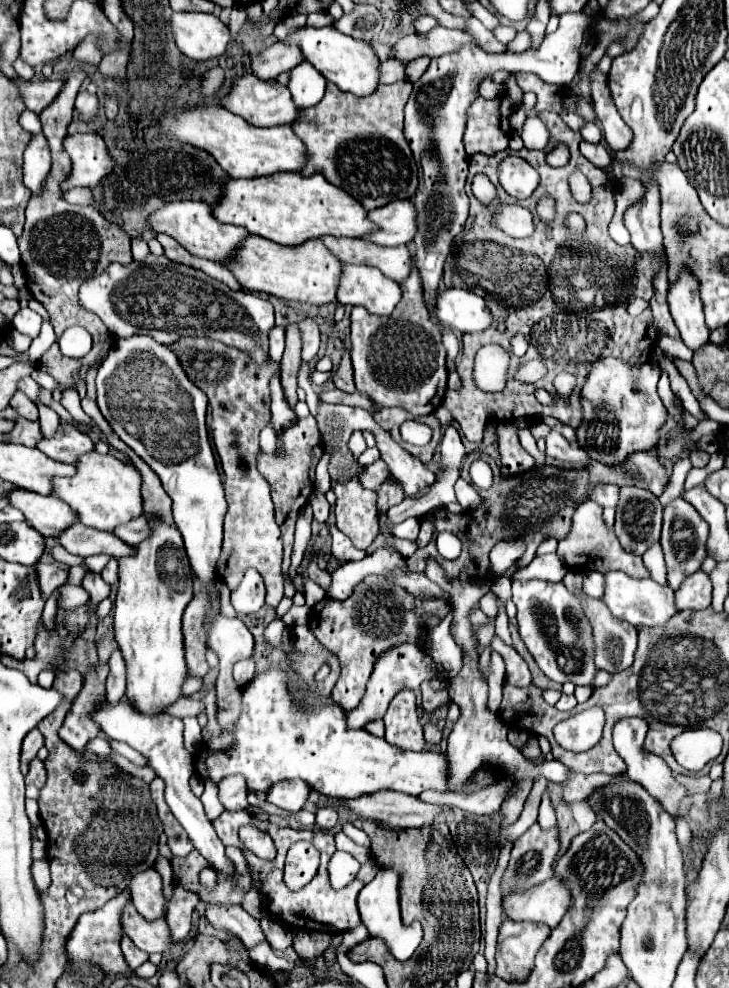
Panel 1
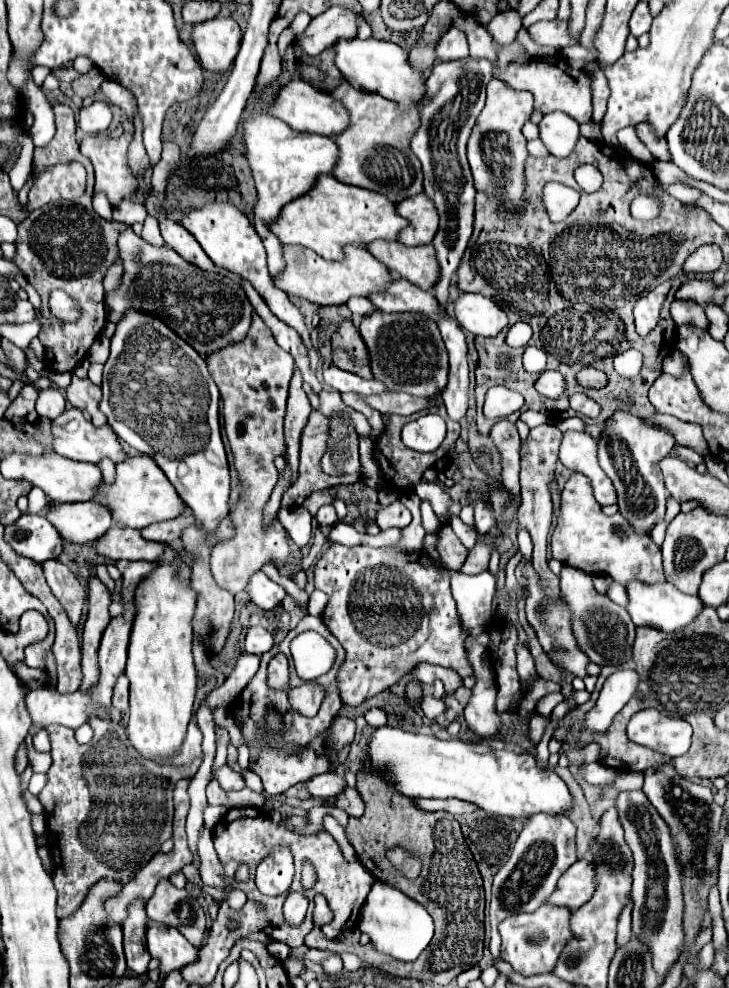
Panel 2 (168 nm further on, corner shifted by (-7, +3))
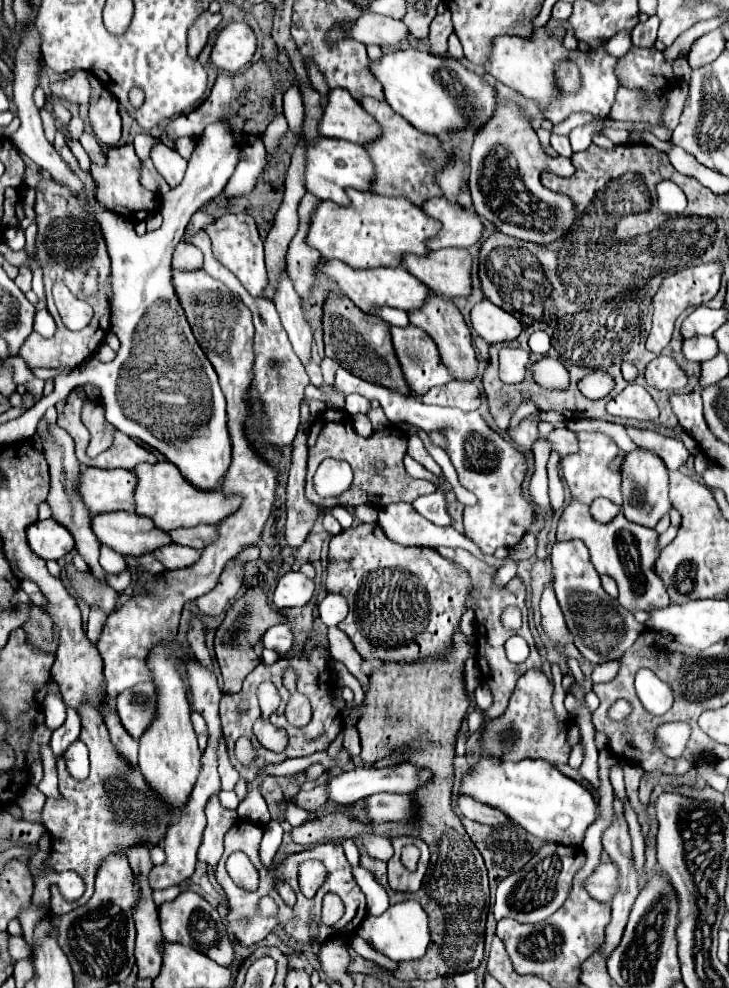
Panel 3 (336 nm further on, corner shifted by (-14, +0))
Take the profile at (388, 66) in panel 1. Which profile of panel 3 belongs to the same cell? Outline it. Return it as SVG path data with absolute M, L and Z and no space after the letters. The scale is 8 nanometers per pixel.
M447 9L445 13L437 15L431 23L429 53L437 57L447 57L447 37L451 33L453 33L453 21L451 21L451 11Z

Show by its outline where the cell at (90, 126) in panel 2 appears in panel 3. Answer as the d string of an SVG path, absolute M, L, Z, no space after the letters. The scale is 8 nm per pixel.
M83 131L79 141L81 141L83 149L89 153L93 163L101 163L103 161L103 149L101 149L101 145L97 143L97 139L95 139L95 135L91 131Z

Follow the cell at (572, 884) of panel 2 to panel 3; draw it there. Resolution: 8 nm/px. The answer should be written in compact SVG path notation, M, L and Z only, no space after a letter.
M601 863L599 869L595 869L595 873L585 881L583 885L587 889L587 893L599 901L599 903L607 903L613 899L613 895L617 893L617 869L613 863Z

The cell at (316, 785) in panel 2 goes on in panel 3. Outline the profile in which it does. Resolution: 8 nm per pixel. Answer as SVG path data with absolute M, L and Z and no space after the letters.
M403 763L399 767L385 767L385 769L367 769L367 767L355 767L351 771L339 773L329 779L327 783L327 799L339 803L339 805L353 805L361 801L367 795L389 791L389 793L411 793L415 791L421 783L431 781L431 773L427 769L417 769L409 763Z

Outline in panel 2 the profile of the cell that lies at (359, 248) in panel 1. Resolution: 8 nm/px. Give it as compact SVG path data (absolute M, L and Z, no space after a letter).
M376 240L366 246L374 258L390 268L392 274L416 284L422 290L432 290L440 280L440 264L432 244L426 246L404 246L402 242Z

